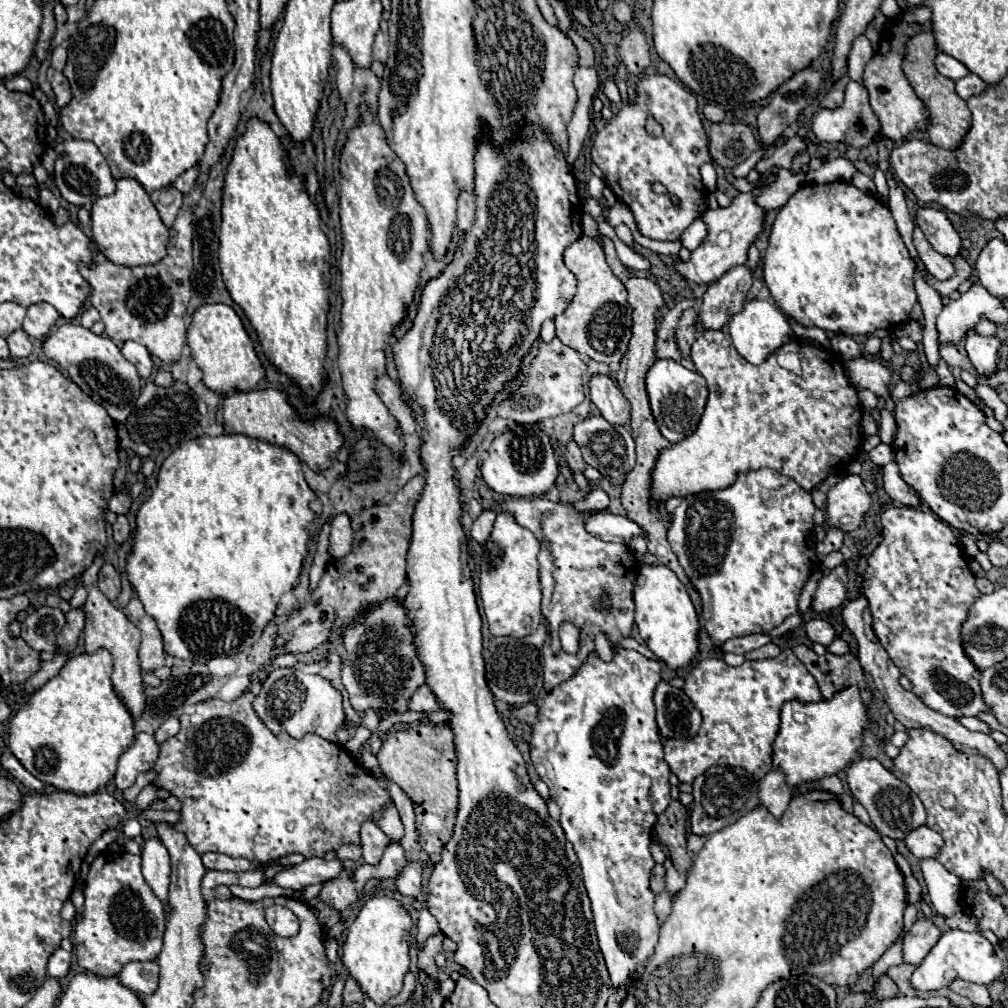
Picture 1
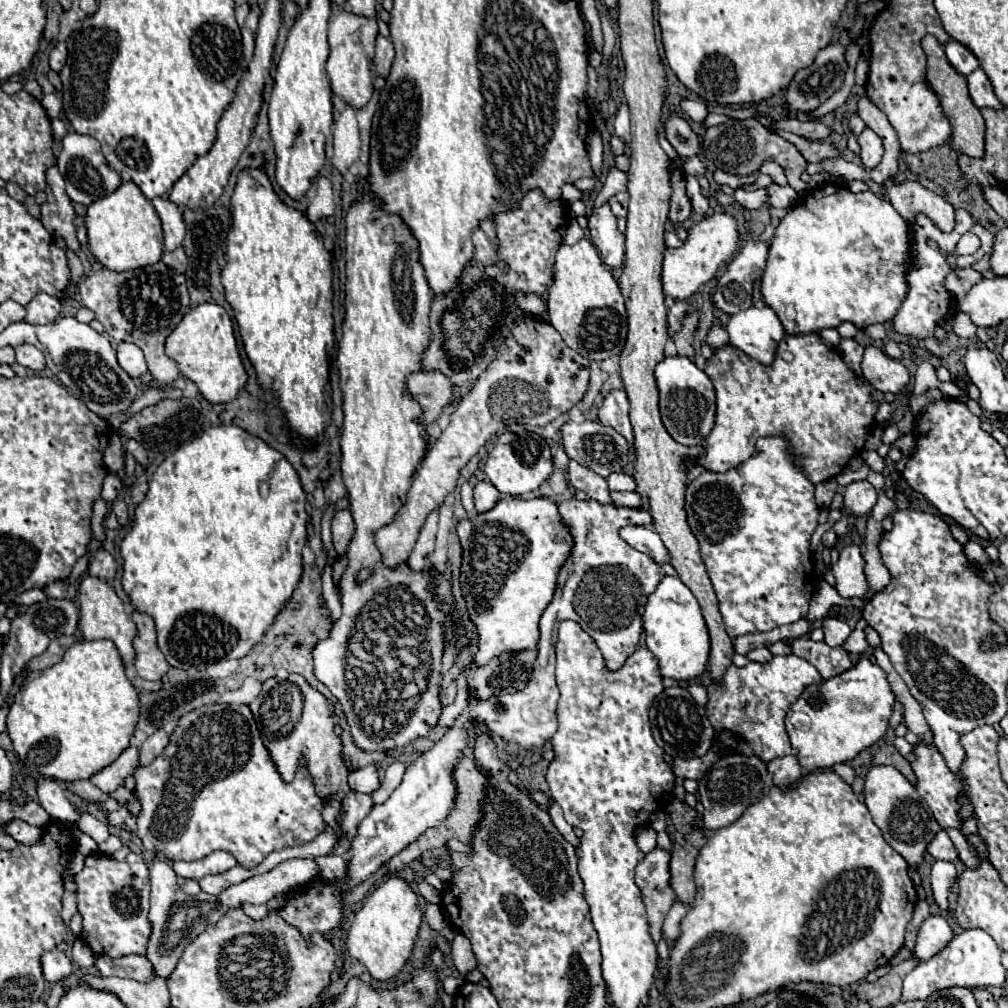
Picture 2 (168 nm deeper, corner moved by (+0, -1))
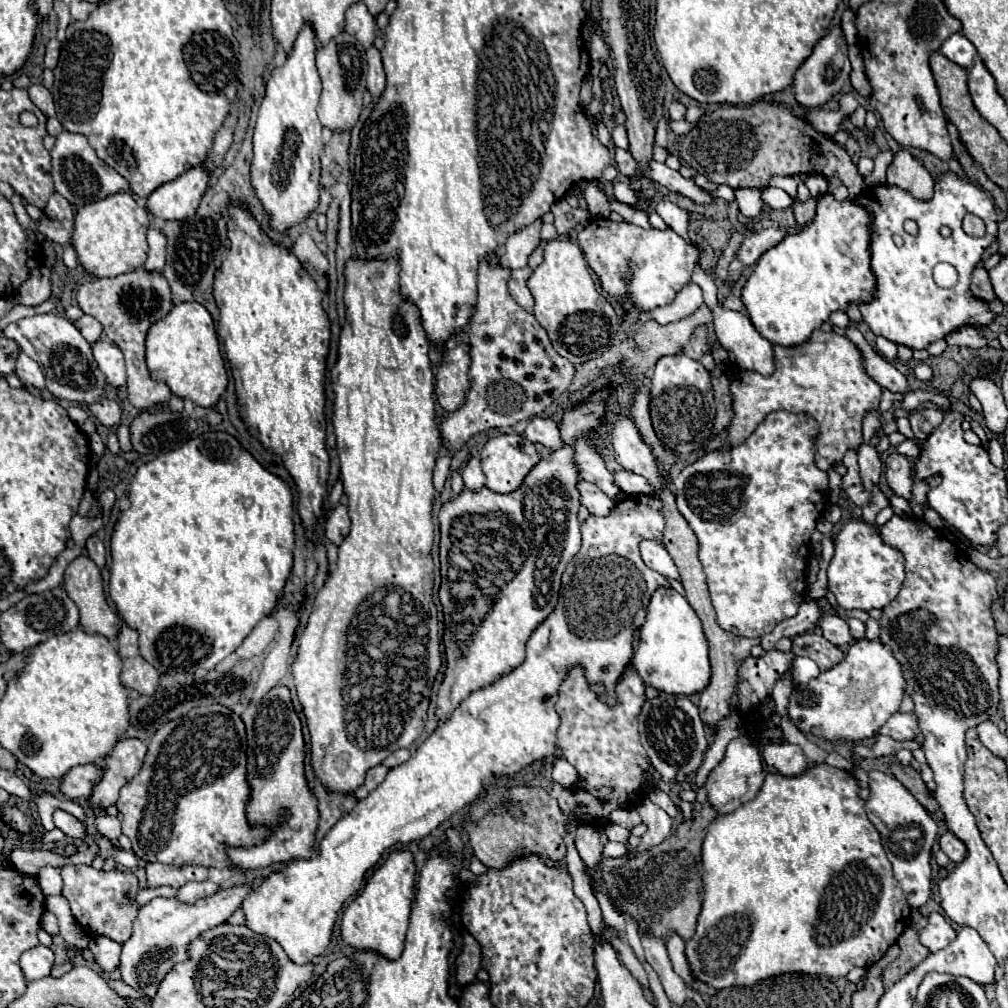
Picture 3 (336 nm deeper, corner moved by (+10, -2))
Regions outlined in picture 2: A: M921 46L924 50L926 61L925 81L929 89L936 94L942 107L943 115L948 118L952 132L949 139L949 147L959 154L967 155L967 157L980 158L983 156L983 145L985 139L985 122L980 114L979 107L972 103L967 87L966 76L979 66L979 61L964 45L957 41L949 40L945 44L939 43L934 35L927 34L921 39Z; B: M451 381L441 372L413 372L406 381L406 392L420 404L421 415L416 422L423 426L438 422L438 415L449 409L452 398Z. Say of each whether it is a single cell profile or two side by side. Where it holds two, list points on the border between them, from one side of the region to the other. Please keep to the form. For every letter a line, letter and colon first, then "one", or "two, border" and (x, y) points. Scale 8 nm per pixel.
A: two, border (943, 44), (944, 54), (949, 64), (965, 78)
B: one

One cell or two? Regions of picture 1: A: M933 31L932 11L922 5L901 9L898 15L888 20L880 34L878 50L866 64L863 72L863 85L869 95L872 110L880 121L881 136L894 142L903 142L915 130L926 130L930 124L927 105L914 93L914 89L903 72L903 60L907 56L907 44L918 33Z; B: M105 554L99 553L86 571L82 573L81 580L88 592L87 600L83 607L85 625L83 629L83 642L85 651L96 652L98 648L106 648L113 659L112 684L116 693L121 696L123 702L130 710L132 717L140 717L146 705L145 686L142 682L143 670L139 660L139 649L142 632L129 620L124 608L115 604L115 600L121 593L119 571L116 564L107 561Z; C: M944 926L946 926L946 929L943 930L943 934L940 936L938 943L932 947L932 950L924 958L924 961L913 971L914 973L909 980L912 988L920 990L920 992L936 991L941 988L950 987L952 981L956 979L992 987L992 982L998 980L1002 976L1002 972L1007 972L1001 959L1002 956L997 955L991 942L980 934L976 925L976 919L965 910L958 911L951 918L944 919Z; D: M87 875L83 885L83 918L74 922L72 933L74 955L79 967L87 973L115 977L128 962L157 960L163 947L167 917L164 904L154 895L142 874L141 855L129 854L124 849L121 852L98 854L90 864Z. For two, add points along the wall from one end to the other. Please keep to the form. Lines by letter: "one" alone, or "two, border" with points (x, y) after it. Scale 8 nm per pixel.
A: one
B: two, border (106, 560), (97, 571), (97, 586), (113, 602)
C: two, border (946, 928), (962, 929), (977, 931)
D: one

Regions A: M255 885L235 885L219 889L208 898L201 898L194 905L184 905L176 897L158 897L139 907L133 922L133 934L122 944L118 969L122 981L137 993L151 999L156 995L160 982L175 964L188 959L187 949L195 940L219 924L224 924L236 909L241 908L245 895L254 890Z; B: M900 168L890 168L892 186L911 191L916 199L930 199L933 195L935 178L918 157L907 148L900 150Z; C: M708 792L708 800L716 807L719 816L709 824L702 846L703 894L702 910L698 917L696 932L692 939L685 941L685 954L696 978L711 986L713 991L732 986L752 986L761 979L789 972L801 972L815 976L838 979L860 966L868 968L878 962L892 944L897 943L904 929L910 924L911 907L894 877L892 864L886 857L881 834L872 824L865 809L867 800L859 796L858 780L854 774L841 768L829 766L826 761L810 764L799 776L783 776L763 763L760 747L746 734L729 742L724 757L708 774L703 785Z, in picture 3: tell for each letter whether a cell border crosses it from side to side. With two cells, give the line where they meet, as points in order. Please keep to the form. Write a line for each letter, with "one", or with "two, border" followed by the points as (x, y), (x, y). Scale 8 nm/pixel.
A: one
B: one
C: two, border (768, 769), (756, 795), (736, 809), (719, 815)

